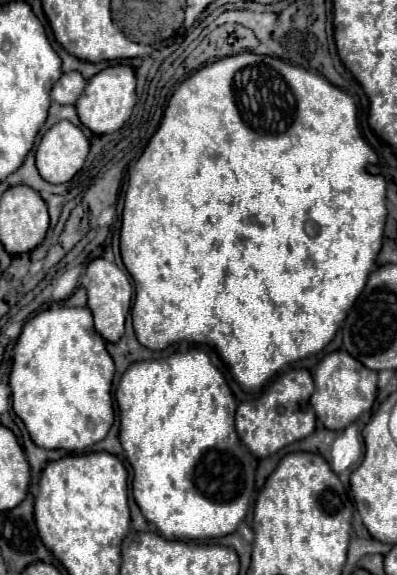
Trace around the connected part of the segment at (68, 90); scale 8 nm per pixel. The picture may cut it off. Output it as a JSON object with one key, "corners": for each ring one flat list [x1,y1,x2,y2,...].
{"corners":[[71,71,71,73,63,73,61,79,53,85,51,91,51,99,65,105,65,103,75,103,79,99,79,95,85,89,85,79,81,77,79,71]]}

